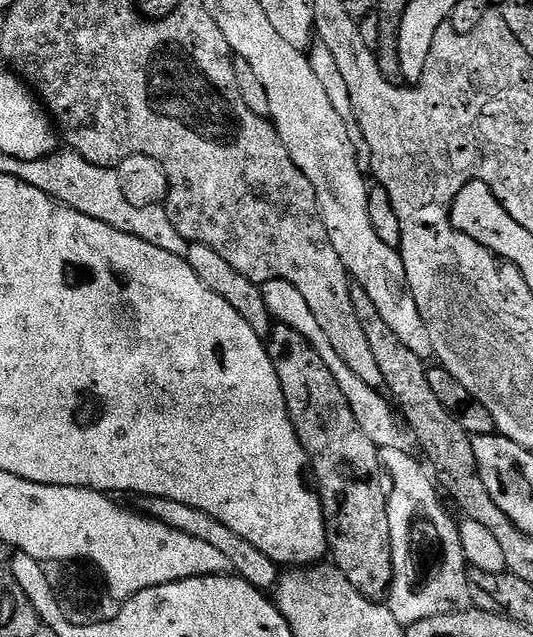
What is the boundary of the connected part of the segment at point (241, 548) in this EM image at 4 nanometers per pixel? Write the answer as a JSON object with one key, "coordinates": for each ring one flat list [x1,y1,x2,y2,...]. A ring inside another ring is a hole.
{"coordinates":[[144,497,142,499,142,509,146,517,153,518,155,521,173,528,177,532,183,532,187,536,193,536,194,539,202,540,205,544,212,545,217,552,225,556,231,564,231,570,238,576,245,579,253,588,264,592,274,591,280,577,280,567,269,560,264,553,258,552,257,548,243,541,236,533,230,532,220,521,214,520,208,513,201,512,200,509,191,508,185,504,177,504,177,500,165,500,164,498]]}

